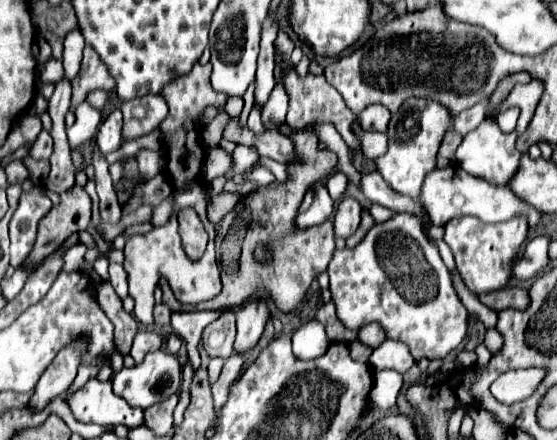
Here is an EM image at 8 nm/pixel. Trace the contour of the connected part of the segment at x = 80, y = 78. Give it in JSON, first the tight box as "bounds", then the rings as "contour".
{"bounds":[72,44,114,108],"contour":[[[86,44],[80,72],[72,80],[72,106],[76,108],[80,102],[86,100],[86,94],[96,88],[102,88],[106,92],[114,90],[114,78],[110,76],[110,72],[106,72],[106,64],[102,64],[98,52],[94,52],[90,44]]]}

